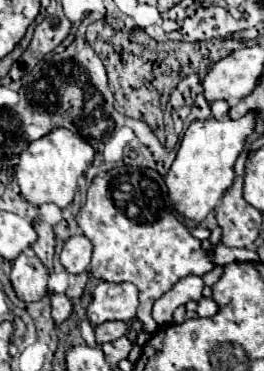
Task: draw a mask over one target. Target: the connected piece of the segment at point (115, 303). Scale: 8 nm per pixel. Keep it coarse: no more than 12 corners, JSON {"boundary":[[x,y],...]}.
{"boundary":[[99,282],[87,308],[91,326],[137,318],[133,284]]}

